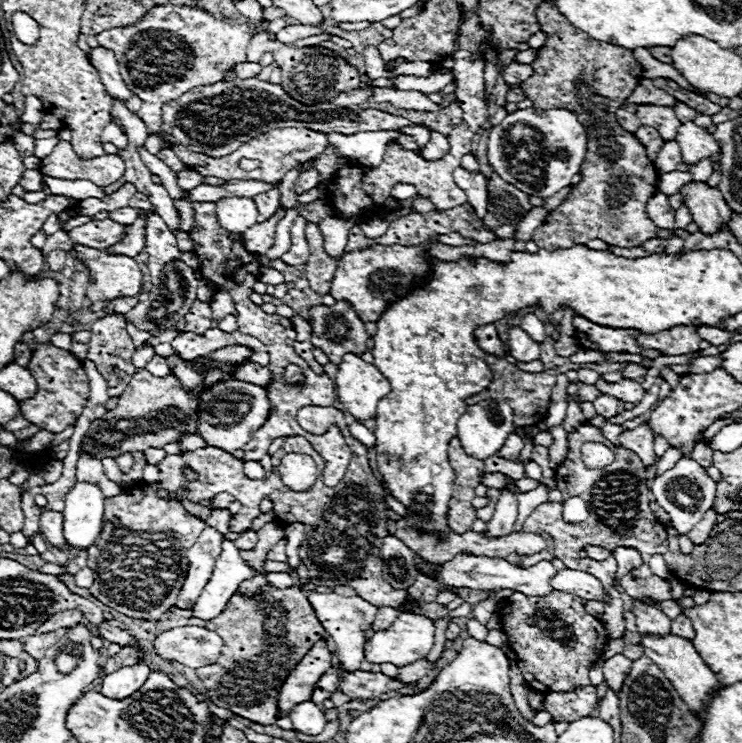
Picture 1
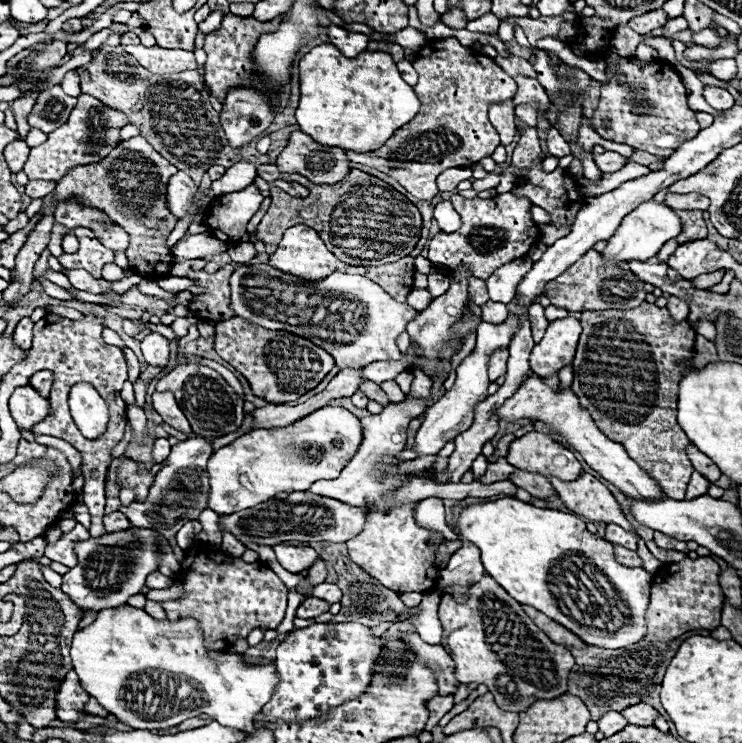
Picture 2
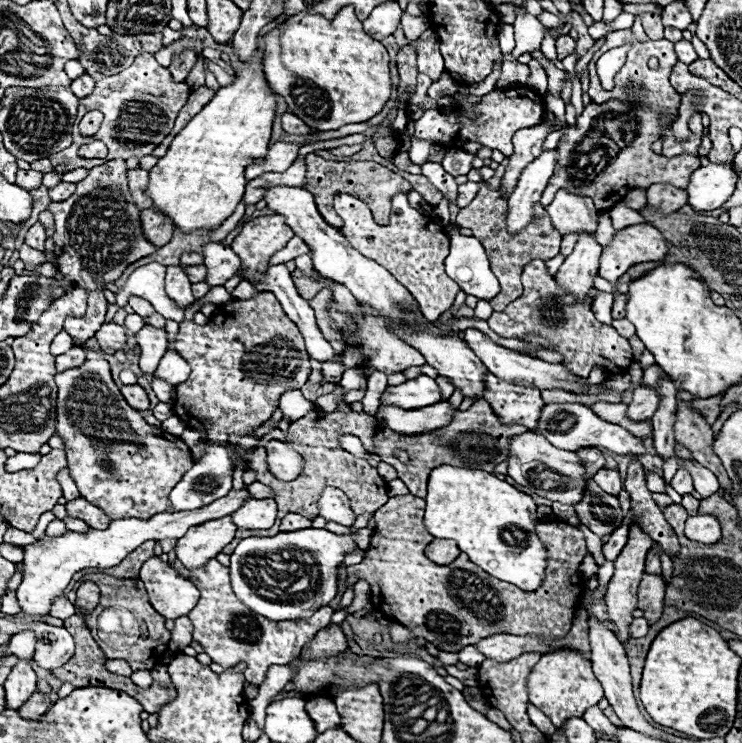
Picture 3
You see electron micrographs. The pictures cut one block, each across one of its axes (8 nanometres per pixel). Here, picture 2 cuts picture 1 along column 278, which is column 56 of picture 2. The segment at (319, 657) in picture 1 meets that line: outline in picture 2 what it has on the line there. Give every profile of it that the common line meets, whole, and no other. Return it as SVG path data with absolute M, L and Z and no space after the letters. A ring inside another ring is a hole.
M70 670L66 674L66 680L62 680L62 684L58 686L58 698L56 698L56 716L64 722L76 722L80 720L80 716L86 716L82 712L82 704L88 702L88 694L86 690L80 686L78 676L74 670Z

